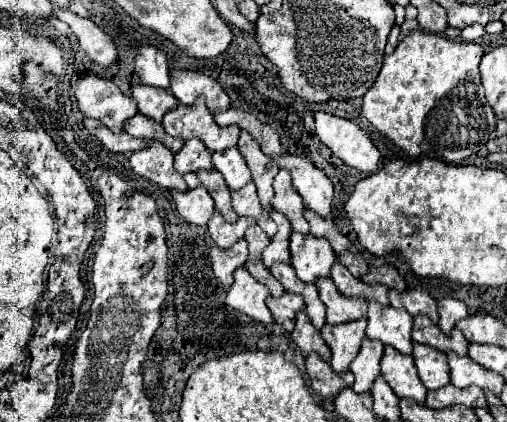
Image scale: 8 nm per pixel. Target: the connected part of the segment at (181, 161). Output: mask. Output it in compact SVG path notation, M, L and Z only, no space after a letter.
M188 140L184 148L174 156L174 168L180 174L198 172L198 170L212 170L210 150L200 140Z

